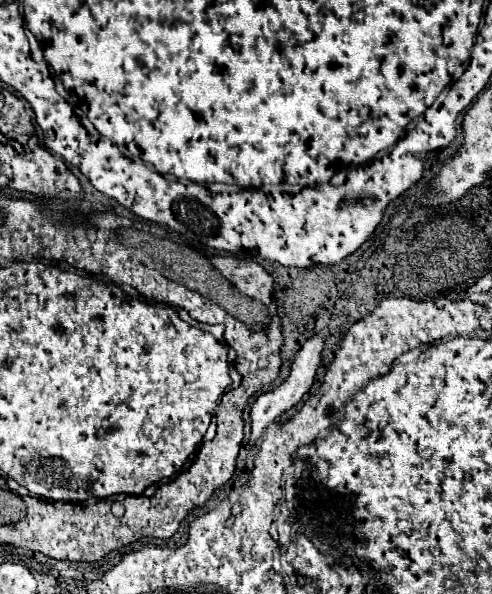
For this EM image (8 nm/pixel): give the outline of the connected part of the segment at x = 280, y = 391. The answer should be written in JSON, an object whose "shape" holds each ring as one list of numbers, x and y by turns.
{"shape":[[312,336,310,340,306,340,304,346,302,346,302,348,296,352,296,356,294,356,292,372,290,372,290,376,286,378,286,382,282,382,278,388,268,390,268,392,264,392,264,394,260,394,260,396,256,398,256,402,254,402,252,408,250,408,250,420,252,420,252,436,250,436,250,442,248,442,250,446,254,446,256,440,260,438,260,434,262,434,270,424,274,424,286,410,290,410,292,406,296,406,296,404,302,400,302,396,310,390,310,386,312,386,312,382,314,382,316,368,318,368,318,364,320,364,320,352,322,352,322,348,324,348,324,338,322,338,322,336]]}

